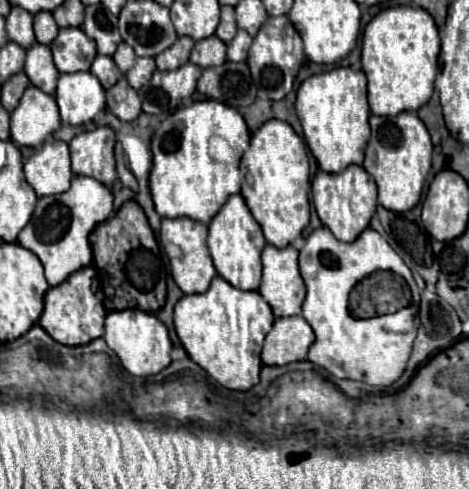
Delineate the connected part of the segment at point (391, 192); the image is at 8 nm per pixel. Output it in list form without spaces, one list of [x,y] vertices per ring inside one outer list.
[[[412,112],[398,116],[370,116],[372,136],[366,146],[364,168],[376,180],[378,202],[392,212],[412,210],[422,196],[426,174],[432,166],[432,142],[424,122]]]

